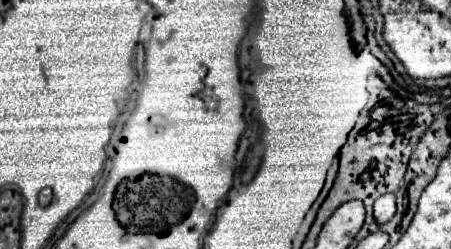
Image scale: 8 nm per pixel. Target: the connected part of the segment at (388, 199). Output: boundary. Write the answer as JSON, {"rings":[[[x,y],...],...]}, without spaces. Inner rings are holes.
{"rings":[[[384,194],[374,202],[374,218],[378,224],[386,224],[396,214],[396,196]]]}

